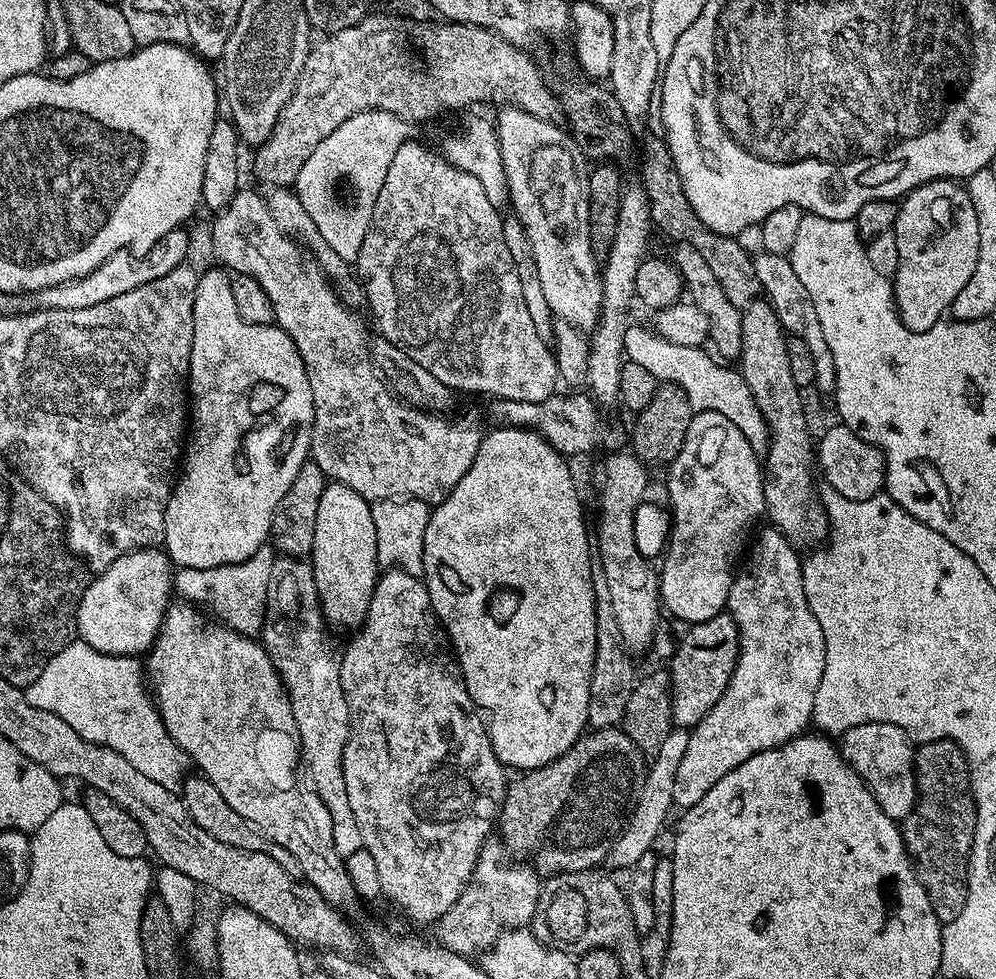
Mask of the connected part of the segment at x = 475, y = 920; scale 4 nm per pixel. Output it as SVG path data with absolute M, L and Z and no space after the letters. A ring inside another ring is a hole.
M499 839L485 840L472 872L472 881L464 887L458 902L454 902L452 909L438 921L438 940L443 947L454 946L456 952L456 946L460 946L456 938L460 938L460 934L468 934L466 938L472 940L470 946L482 946L483 954L494 946L496 939L509 926L524 926L531 921L540 900L542 876L535 867L524 862L512 864L511 859L509 849Z

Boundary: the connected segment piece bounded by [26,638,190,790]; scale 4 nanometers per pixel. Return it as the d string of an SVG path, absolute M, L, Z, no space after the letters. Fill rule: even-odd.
M77 638L50 658L42 674L27 688L26 695L30 706L58 714L66 726L74 726L81 738L92 744L104 744L122 754L122 758L137 770L152 768L146 778L156 776L154 782L176 790L189 771L190 761L174 738L170 738L155 703L144 704L144 716L140 716L140 712L136 712L136 704L132 704L132 684L128 684L128 692L124 692L124 664L132 668L135 658L108 656Z

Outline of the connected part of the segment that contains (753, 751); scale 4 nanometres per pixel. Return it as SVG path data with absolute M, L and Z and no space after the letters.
M762 528L759 529L760 537L751 541L746 559L735 573L728 595L726 611L734 618L740 635L740 653L734 674L714 710L710 710L710 714L706 714L706 718L702 718L702 722L688 732L690 746L686 746L686 758L682 758L678 774L674 777L672 803L680 810L690 809L702 802L710 786L742 762L801 735L807 729L804 727L809 727L814 694L818 694L818 682L822 682L822 670L826 670L826 638L822 634L822 626L818 626L818 618L814 618L814 610L810 610L810 602L806 602L801 553L777 528Z

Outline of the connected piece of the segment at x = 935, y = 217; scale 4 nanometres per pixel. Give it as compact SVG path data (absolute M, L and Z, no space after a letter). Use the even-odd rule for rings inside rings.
M932 180L912 189L898 207L894 225L898 242L896 311L911 332L925 332L945 319L954 298L978 266L978 218L967 187L951 180Z

